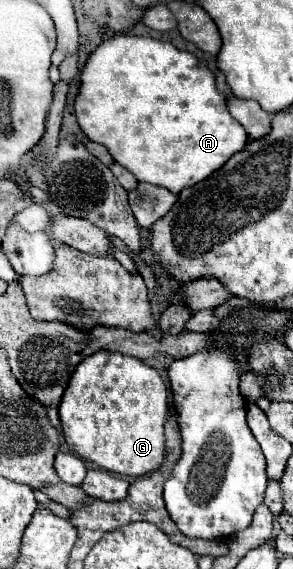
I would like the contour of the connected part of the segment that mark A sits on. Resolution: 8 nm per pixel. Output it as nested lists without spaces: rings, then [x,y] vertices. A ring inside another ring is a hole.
[[[116,34],[90,54],[82,70],[80,94],[76,96],[76,118],[82,132],[92,142],[104,144],[114,160],[140,182],[164,186],[174,194],[206,180],[248,144],[248,134],[228,112],[226,96],[218,90],[210,68],[194,54],[178,50],[170,42],[144,36]]]

